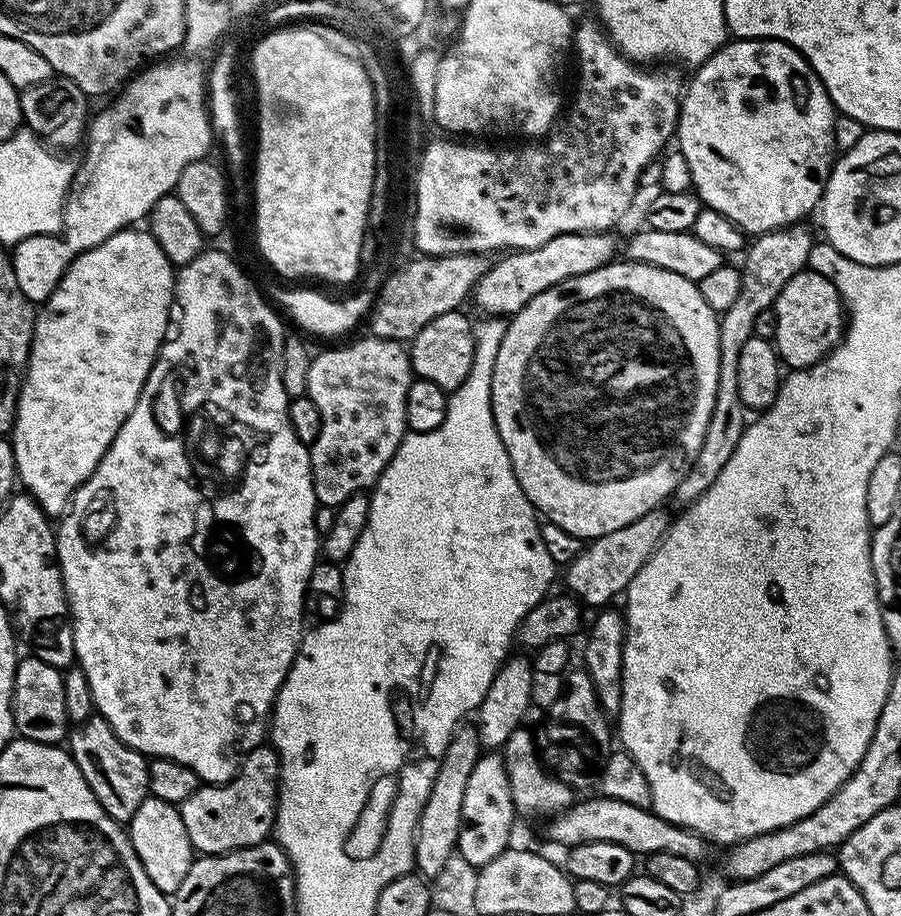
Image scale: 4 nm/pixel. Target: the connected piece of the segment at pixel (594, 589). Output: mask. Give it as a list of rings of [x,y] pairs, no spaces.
[[[663,507],[650,510],[642,514],[642,518],[630,522],[630,526],[622,526],[622,530],[613,530],[610,534],[602,534],[598,539],[585,543],[578,558],[566,565],[565,572],[568,573],[564,580],[568,583],[567,591],[584,606],[608,606],[619,592],[620,595],[627,593],[634,574],[642,570],[644,563],[652,557],[654,550],[668,533],[670,516],[664,511]]]

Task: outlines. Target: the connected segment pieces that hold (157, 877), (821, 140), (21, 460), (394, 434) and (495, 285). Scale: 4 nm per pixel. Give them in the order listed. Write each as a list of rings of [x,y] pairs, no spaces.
[[[149,795],[142,806],[138,806],[138,814],[134,814],[126,831],[150,882],[154,882],[160,892],[175,894],[178,886],[182,886],[182,878],[186,878],[194,859],[194,849],[186,834],[186,822],[182,822],[179,807]]]
[[[732,38],[691,75],[692,81],[689,84],[687,81],[686,91],[680,102],[680,117],[676,119],[674,140],[675,143],[680,143],[677,144],[678,150],[690,165],[692,188],[701,201],[707,207],[718,210],[718,214],[730,218],[730,222],[734,222],[746,234],[773,232],[779,228],[786,228],[790,224],[801,223],[808,218],[804,216],[810,215],[811,212],[813,215],[820,201],[824,199],[824,188],[828,184],[828,175],[832,172],[834,156],[831,156],[831,152],[834,152],[834,126],[838,113],[832,106],[832,100],[824,88],[824,83],[817,78],[816,71],[809,66],[804,55],[801,52],[795,52],[790,45],[784,44],[781,40]]]
[[[136,226],[124,228],[118,234],[106,238],[106,242],[86,250],[80,256],[75,256],[72,265],[66,270],[62,282],[58,282],[54,294],[50,294],[50,298],[44,301],[36,314],[32,349],[28,355],[28,370],[24,373],[23,384],[20,385],[16,421],[12,427],[10,439],[14,446],[14,462],[16,463],[16,475],[19,483],[27,495],[36,499],[36,505],[49,518],[63,517],[68,510],[68,505],[72,502],[73,494],[94,474],[98,462],[102,462],[102,458],[106,454],[110,442],[114,442],[122,422],[126,422],[130,410],[134,410],[134,406],[144,389],[146,378],[156,361],[156,355],[160,352],[160,346],[169,335],[168,311],[173,311],[174,308],[174,266],[168,261],[166,254],[162,254],[162,246],[158,246],[158,242],[151,232],[147,230],[139,232],[140,230]]]
[[[365,335],[365,340],[356,340],[353,344],[348,344],[345,348],[328,348],[325,352],[316,352],[310,362],[310,374],[308,375],[308,390],[306,395],[318,406],[318,414],[322,414],[322,430],[318,438],[310,445],[310,455],[312,457],[312,481],[314,482],[314,494],[317,505],[337,509],[346,498],[350,498],[359,492],[367,493],[369,489],[379,480],[380,475],[386,470],[386,466],[394,458],[394,454],[399,450],[400,443],[404,441],[406,433],[409,431],[406,422],[406,394],[410,390],[414,379],[412,370],[412,357],[409,349],[399,340],[387,340],[377,336]]]
[[[575,232],[558,234],[537,248],[512,250],[501,255],[472,290],[471,299],[488,316],[511,318],[521,312],[538,294],[574,278],[578,274],[590,274],[602,266],[613,263],[618,256],[618,240],[607,232]]]

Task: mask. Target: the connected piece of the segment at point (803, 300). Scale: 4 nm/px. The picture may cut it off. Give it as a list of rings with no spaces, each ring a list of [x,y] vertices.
[[[805,270],[794,274],[794,278],[790,278],[786,286],[782,286],[782,294],[778,294],[774,311],[776,355],[789,369],[809,368],[810,365],[817,364],[839,344],[840,337],[844,335],[846,327],[844,300],[834,282],[830,282],[830,278],[817,272]]]

